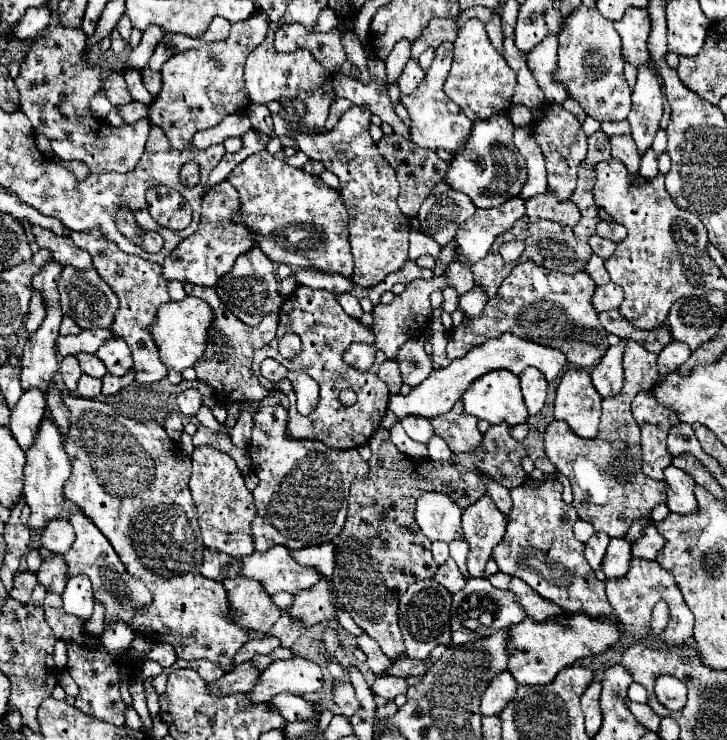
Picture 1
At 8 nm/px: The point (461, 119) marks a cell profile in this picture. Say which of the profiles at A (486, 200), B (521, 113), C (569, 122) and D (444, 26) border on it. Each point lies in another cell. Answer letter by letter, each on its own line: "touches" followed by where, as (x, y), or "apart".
A: touches (466, 139)
B: apart
C: apart
D: touches (443, 42)

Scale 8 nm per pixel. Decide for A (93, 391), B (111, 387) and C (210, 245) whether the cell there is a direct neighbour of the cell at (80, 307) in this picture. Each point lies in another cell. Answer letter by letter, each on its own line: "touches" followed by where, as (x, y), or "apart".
A: apart
B: apart
C: apart

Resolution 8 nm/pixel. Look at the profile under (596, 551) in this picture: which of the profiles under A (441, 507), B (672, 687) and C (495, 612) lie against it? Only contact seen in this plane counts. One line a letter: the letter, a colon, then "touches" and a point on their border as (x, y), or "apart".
A: apart
B: apart
C: apart

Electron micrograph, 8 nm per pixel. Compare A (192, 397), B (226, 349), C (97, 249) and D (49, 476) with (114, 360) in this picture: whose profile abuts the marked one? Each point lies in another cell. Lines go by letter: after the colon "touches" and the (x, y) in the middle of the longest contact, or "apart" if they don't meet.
A: apart
B: apart
C: touches (129, 348)
D: apart

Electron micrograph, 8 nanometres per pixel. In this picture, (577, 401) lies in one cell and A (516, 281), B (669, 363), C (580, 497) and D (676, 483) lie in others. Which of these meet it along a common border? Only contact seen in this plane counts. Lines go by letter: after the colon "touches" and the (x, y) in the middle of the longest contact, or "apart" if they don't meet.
A: touches (583, 368)
B: apart
C: touches (597, 426)
D: apart

